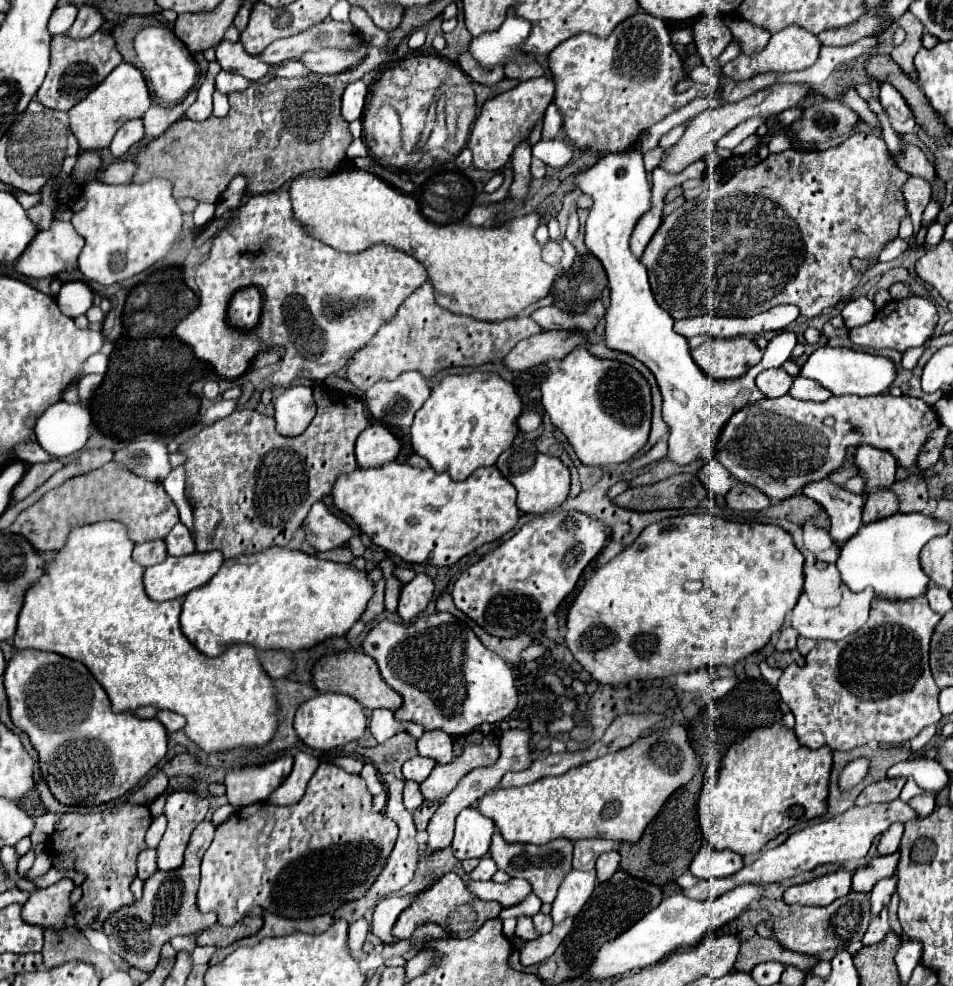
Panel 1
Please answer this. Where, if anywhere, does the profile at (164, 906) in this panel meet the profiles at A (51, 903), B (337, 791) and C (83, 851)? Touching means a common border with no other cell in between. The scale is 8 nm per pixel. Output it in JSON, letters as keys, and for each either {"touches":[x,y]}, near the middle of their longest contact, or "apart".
{"A":"apart","B":{"touches":[199,881]},"C":{"touches":[115,911]}}

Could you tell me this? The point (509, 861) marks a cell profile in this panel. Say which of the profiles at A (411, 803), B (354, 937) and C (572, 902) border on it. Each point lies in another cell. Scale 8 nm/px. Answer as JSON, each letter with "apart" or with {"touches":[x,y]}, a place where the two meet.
{"A":"apart","B":"apart","C":{"touches":[559,885]}}

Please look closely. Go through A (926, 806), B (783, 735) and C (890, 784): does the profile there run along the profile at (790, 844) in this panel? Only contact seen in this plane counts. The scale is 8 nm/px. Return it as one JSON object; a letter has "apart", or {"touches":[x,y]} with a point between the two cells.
{"A":{"touches":[913,810]},"B":{"touches":[724,876]},"C":{"touches":[876,802]}}

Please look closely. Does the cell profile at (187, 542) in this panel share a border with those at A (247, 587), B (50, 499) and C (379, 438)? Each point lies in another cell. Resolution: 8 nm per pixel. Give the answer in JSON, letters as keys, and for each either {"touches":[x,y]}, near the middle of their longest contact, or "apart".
{"A":"apart","B":{"touches":[171,529]},"C":"apart"}

